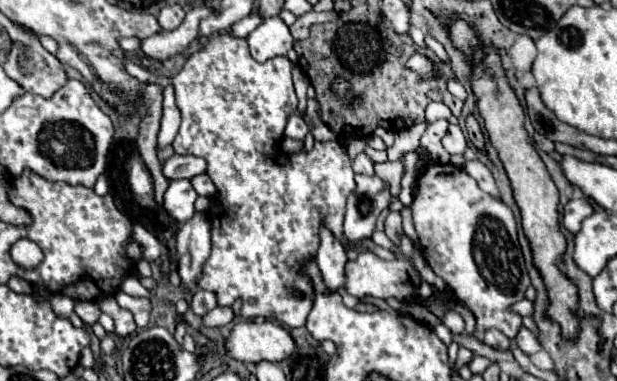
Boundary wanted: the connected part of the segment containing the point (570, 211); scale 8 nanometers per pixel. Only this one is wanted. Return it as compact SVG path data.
M578 197L578 199L570 199L566 205L564 205L564 213L562 213L562 225L570 231L570 233L578 233L582 221L586 217L590 217L594 213L592 205L584 199L584 197Z

